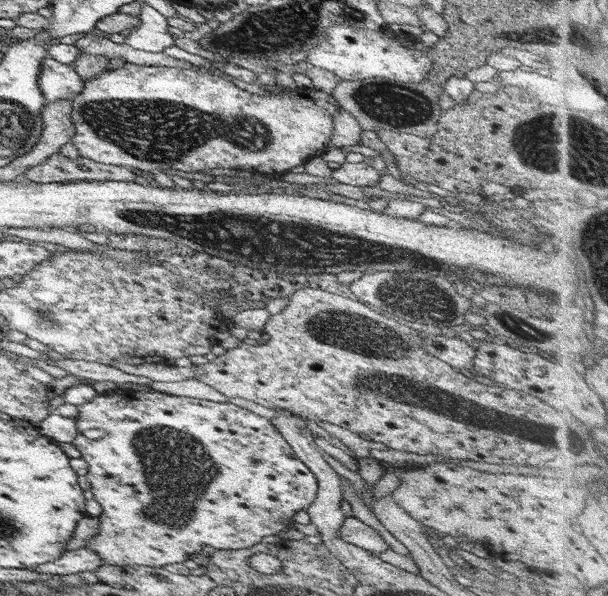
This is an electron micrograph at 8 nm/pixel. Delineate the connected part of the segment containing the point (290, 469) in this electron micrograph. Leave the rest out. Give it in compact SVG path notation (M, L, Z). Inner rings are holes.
M129 389L126 392L116 392L112 396L105 394L96 395L89 402L79 404L75 421L75 438L71 445L81 454L81 459L87 465L86 479L89 481L89 491L93 499L99 503L101 513L98 515L99 527L97 534L87 540L83 548L90 549L99 555L109 566L144 565L161 568L167 563L182 563L189 559L193 552L199 552L203 547L213 549L243 549L259 543L265 535L277 535L285 532L293 524L294 513L307 509L314 500L317 489L315 476L295 458L291 445L289 445L278 429L263 417L249 413L235 405L203 401L191 397L177 397L160 392L139 392ZM100 429L105 432L105 437L87 439L83 437L83 430Z

